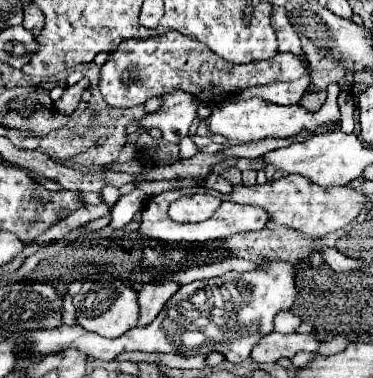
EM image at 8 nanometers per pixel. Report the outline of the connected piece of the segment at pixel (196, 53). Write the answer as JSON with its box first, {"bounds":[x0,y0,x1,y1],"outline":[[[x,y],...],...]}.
{"bounds":[100,30,310,108],"outline":[[[176,30],[164,32],[146,40],[126,40],[114,52],[110,52],[106,64],[100,68],[100,92],[106,104],[114,108],[132,108],[144,104],[148,98],[162,96],[176,88],[182,88],[194,94],[202,102],[212,102],[218,106],[220,96],[236,94],[250,86],[270,84],[270,82],[286,82],[298,80],[302,76],[310,76],[308,60],[302,56],[292,56],[290,52],[278,52],[276,56],[260,62],[248,64],[232,64],[218,54],[214,54],[208,46],[184,36]]]}

